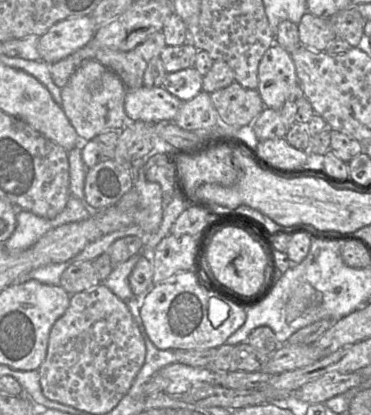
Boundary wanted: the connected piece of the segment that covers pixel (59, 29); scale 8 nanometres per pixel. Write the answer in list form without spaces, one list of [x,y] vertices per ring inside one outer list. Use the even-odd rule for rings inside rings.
[[[79,16],[53,24],[39,36],[40,60],[53,64],[87,45],[94,37],[97,27],[91,16]]]

